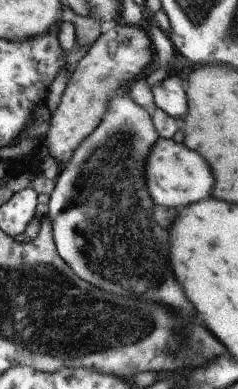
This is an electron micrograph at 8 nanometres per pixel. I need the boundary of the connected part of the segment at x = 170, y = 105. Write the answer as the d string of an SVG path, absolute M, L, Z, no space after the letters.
M169 76L165 82L160 81L152 90L157 106L161 106L173 118L183 118L189 104L183 88L183 80L177 76Z

